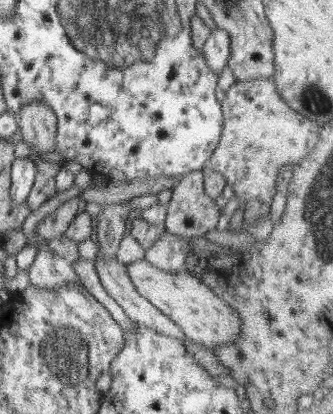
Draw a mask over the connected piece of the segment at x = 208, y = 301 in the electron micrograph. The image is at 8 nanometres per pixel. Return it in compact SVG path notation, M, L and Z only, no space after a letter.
M145 258L130 262L126 265L126 272L140 295L179 326L189 340L213 350L238 339L242 329L240 314L193 272L165 272Z

